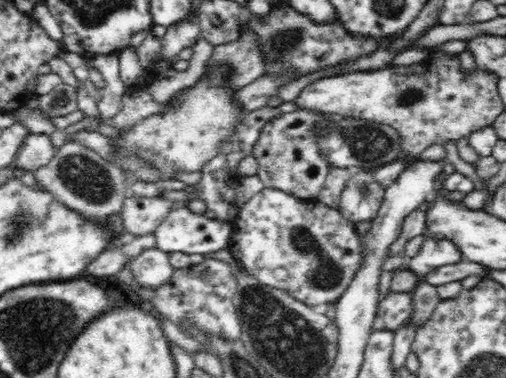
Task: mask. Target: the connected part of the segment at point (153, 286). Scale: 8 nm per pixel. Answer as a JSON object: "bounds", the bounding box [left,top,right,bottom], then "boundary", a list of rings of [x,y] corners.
{"bounds":[131,247,174,291],"boundary":[[[147,247],[131,262],[131,271],[137,286],[149,290],[157,291],[162,284],[166,284],[174,270],[169,253],[157,247]]]}

